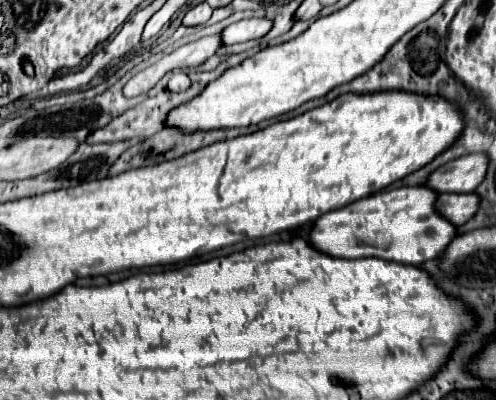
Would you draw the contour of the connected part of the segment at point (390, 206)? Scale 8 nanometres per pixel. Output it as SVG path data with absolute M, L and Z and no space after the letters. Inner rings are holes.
M401 186L367 196L347 208L323 214L311 226L309 242L337 258L381 258L417 266L441 256L455 238L455 226L447 224L443 216L435 216L435 208L431 208L435 196L439 194L427 192L423 186Z

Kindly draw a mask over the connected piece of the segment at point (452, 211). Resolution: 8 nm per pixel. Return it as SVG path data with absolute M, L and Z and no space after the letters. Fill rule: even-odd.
M475 192L441 194L437 200L437 210L455 226L463 226L479 210L479 196L475 196Z

